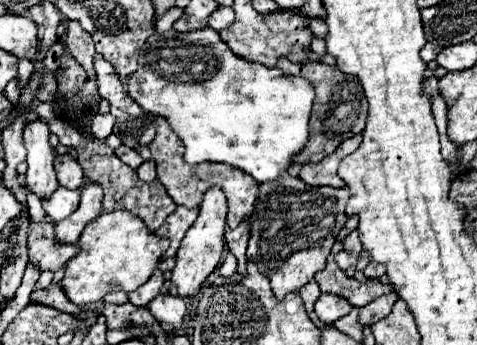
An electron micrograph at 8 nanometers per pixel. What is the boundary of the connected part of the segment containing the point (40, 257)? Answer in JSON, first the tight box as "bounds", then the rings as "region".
{"bounds":[28,220,78,270],"region":[[[30,220],[28,228],[28,256],[30,262],[40,264],[42,270],[58,270],[74,254],[78,254],[78,244],[54,244],[56,222],[36,222]]]}

